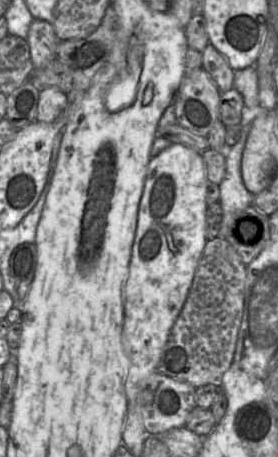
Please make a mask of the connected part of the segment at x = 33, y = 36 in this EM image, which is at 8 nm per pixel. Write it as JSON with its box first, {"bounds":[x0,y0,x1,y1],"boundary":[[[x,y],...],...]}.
{"bounds":[26,19,64,68],"boundary":[[[41,19],[32,21],[26,40],[34,68],[42,68],[58,59],[57,48],[60,41],[64,41],[57,37],[52,23]]]}

